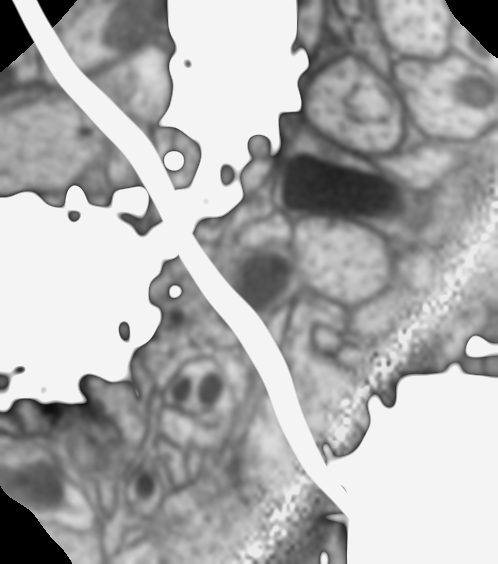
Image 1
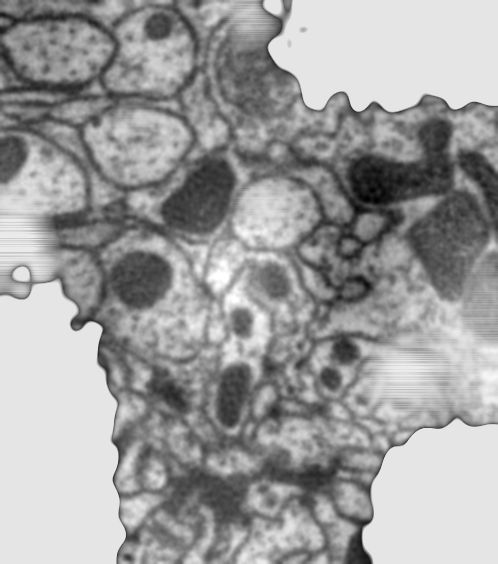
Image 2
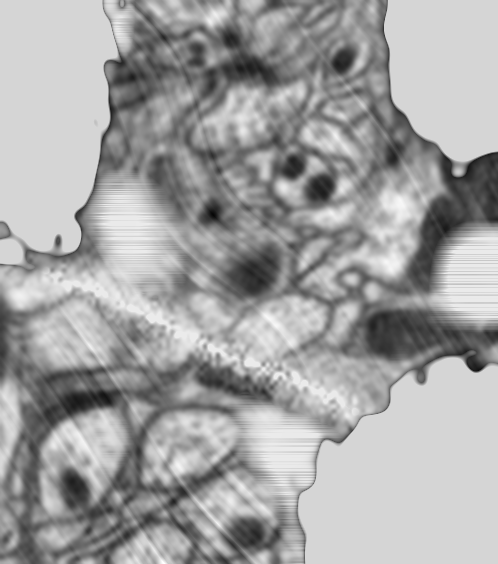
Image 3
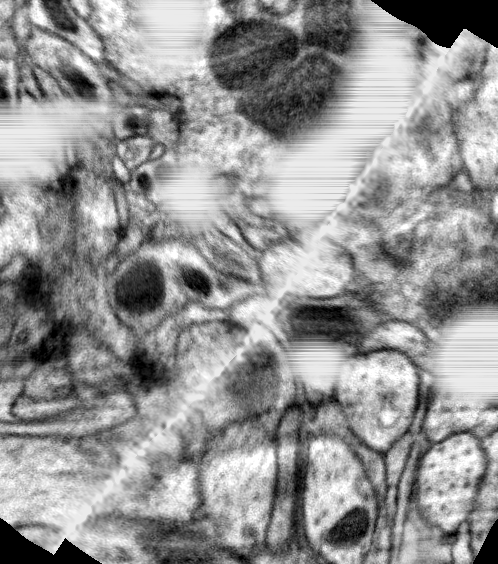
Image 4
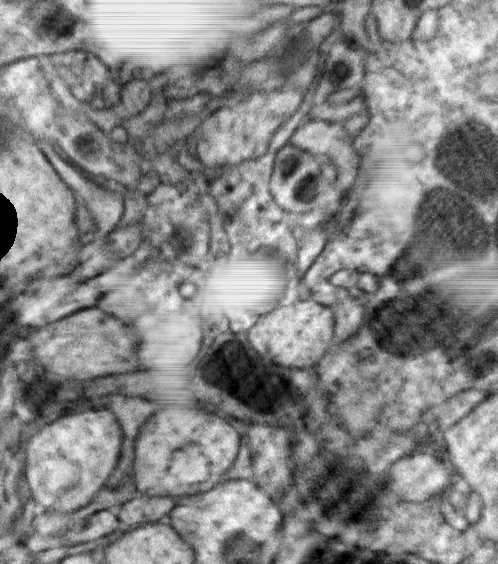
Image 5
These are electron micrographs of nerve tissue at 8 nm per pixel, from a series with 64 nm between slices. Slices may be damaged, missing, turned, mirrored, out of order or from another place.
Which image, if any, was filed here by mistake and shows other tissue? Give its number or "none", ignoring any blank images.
none

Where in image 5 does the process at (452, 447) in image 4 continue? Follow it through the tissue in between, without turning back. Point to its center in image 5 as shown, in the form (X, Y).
(142, 563)

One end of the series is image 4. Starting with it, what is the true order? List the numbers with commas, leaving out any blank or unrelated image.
4, 2, 3, 1, 5

